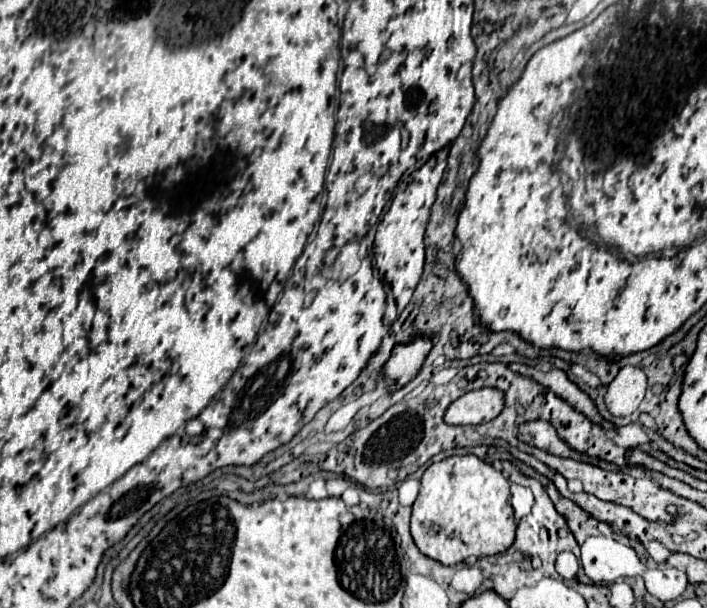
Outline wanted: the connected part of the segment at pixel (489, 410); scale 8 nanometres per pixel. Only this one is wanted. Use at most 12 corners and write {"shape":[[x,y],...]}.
{"shape":[[482,387],[458,397],[448,425],[492,421],[504,409],[500,389]]}

